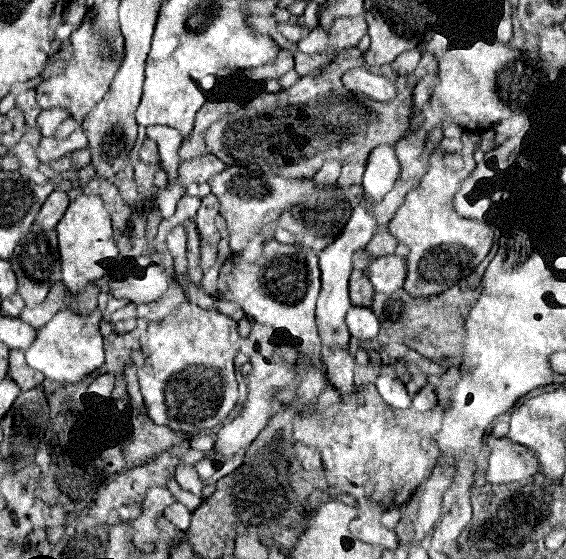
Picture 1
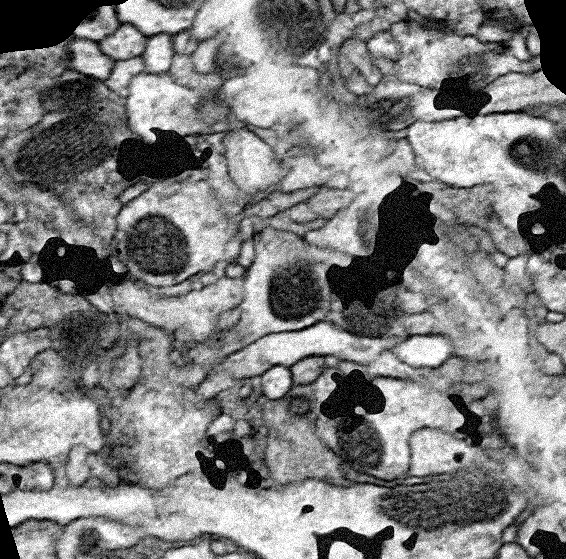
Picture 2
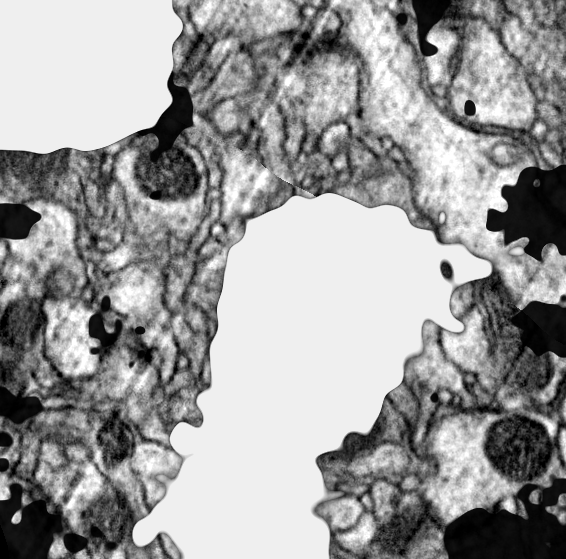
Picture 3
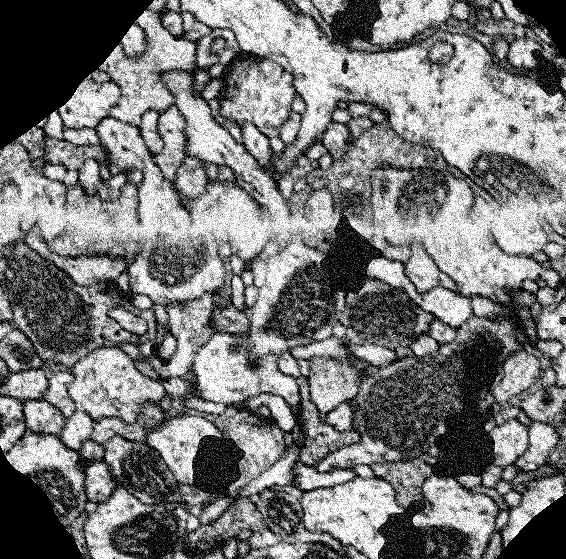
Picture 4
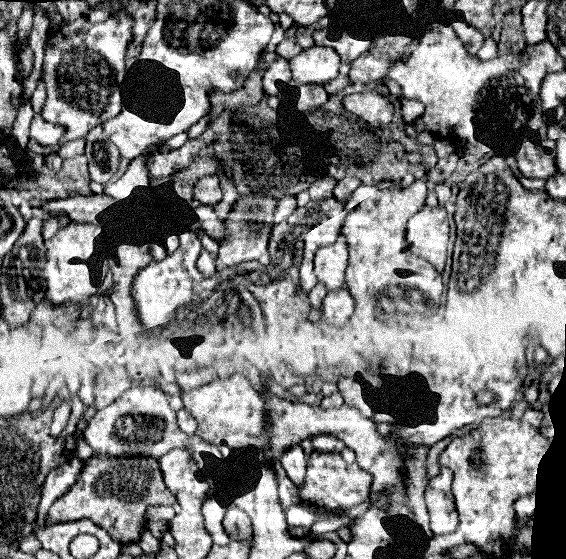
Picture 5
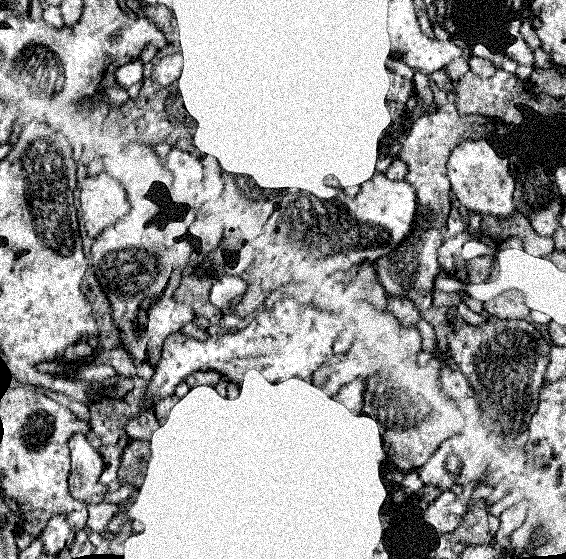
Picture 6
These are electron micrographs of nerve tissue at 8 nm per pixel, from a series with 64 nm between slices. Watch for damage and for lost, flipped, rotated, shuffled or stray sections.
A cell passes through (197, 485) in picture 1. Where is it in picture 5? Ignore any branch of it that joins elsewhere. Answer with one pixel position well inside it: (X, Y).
(148, 544)

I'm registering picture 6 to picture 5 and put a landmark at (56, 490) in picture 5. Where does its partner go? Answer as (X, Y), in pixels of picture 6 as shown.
(456, 399)

